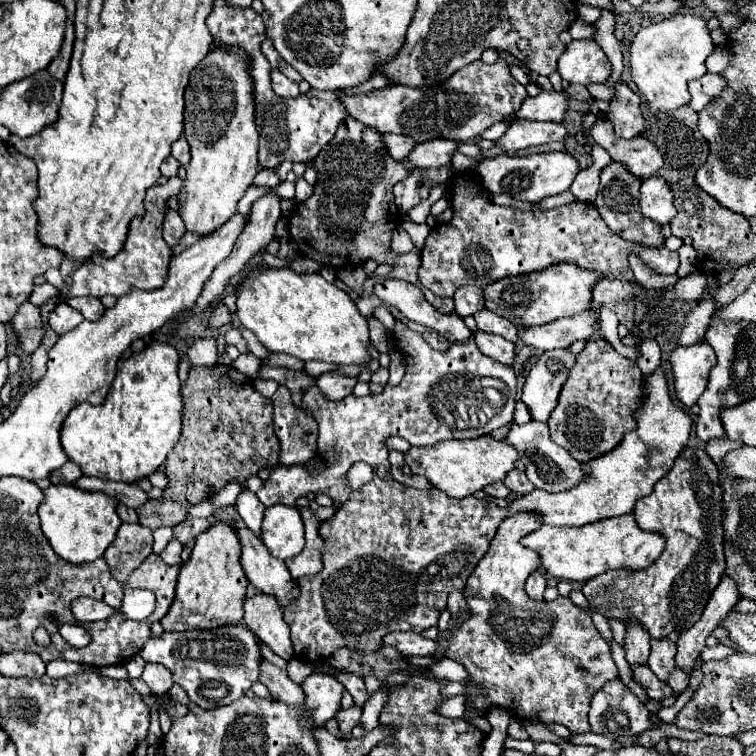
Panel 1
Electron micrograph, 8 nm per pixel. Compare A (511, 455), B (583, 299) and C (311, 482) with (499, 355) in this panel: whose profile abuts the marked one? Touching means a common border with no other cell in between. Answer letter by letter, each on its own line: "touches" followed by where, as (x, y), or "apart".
A: apart
B: apart
C: touches (487, 355)

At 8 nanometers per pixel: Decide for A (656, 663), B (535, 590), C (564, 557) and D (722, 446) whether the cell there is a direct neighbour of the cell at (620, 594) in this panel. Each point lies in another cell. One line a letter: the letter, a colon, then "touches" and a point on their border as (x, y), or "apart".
A: touches (660, 639)
B: apart
C: touches (640, 568)
D: touches (709, 457)

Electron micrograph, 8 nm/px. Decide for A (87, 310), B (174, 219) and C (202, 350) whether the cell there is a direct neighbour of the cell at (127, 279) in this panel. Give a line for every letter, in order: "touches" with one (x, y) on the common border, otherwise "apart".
A: touches (84, 295)
B: touches (162, 230)
C: apart

